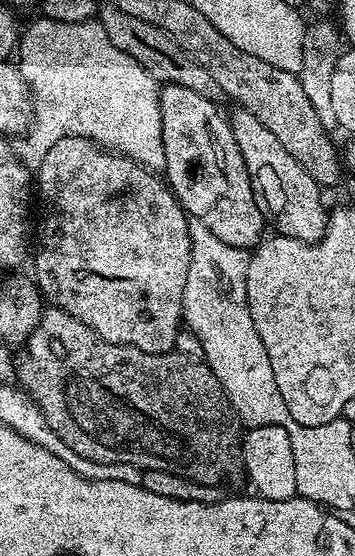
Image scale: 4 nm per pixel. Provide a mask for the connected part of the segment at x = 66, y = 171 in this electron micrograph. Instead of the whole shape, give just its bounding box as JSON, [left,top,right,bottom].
[34,137,190,353]

